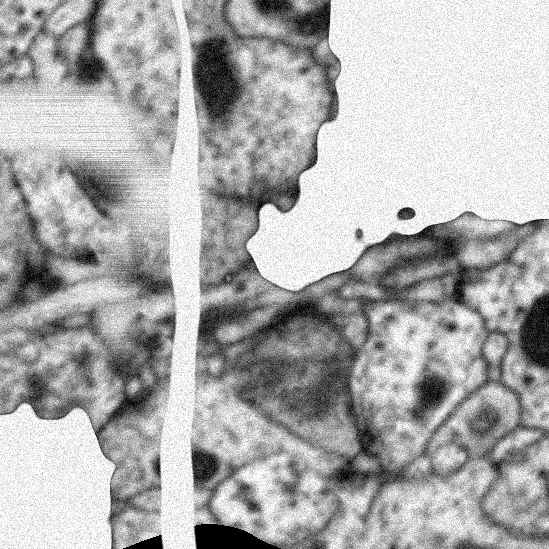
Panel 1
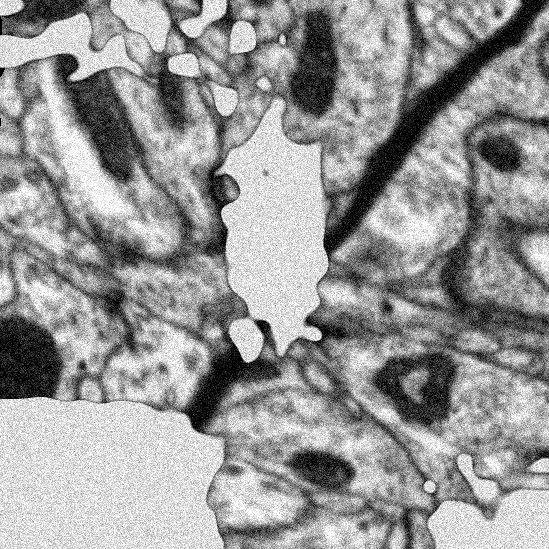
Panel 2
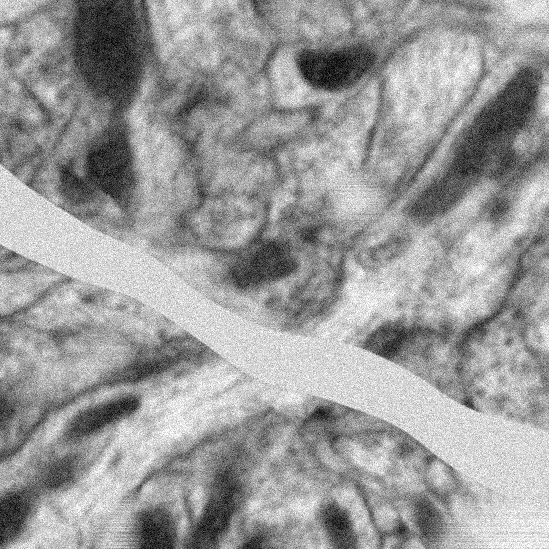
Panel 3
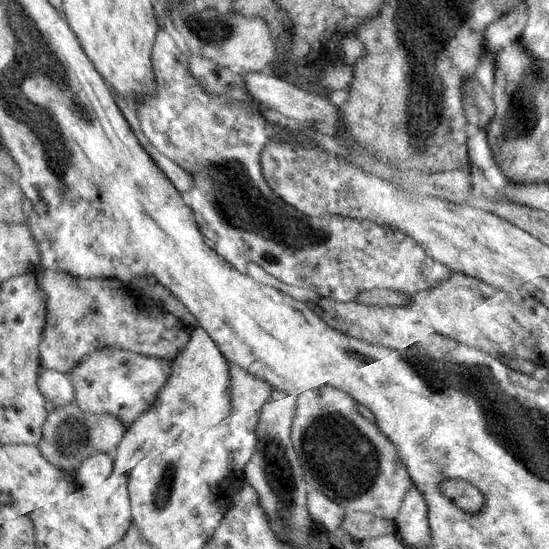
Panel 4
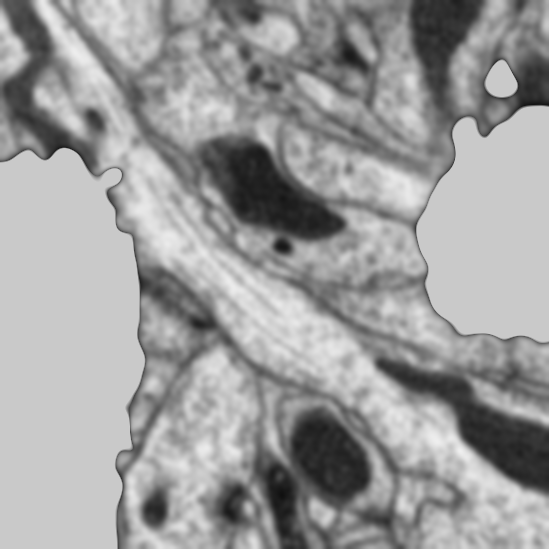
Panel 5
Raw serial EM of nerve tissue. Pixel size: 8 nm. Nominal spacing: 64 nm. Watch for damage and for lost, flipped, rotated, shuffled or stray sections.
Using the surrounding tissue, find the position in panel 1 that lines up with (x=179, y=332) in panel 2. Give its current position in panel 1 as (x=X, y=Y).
(x=395, y=305)

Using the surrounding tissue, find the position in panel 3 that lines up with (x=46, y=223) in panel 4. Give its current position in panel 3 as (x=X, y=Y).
(x=500, y=273)

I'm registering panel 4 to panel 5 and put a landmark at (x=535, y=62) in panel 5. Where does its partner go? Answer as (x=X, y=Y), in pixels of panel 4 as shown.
(x=531, y=63)

